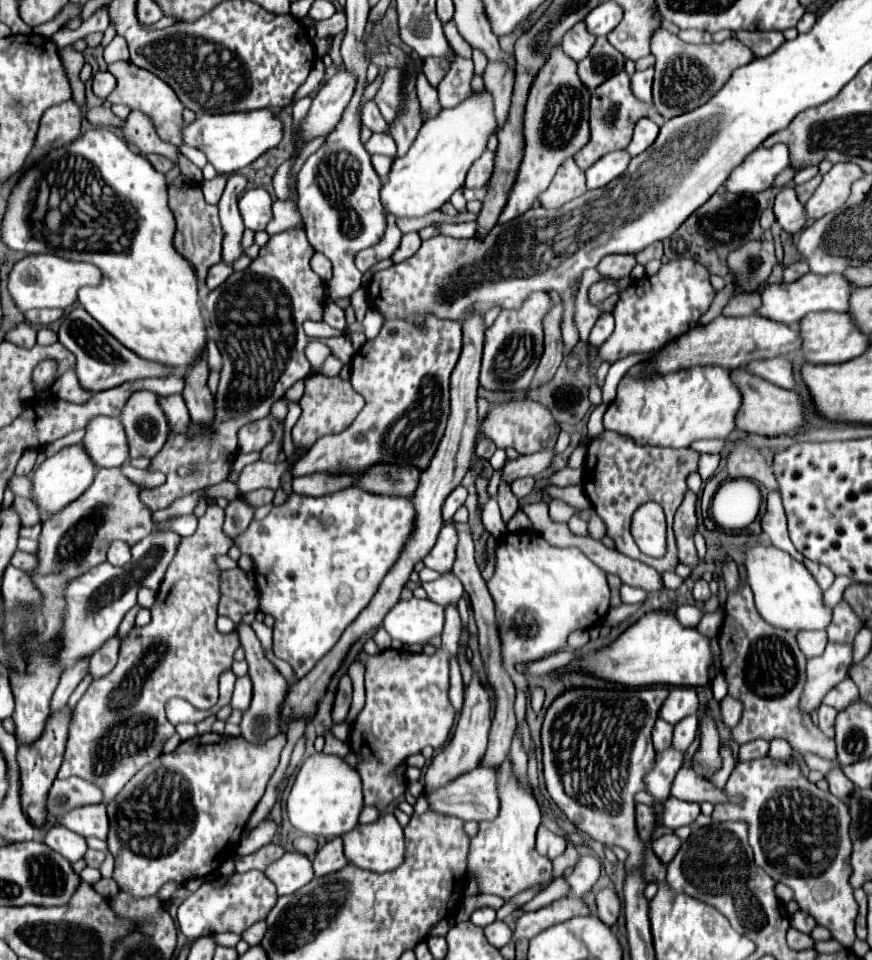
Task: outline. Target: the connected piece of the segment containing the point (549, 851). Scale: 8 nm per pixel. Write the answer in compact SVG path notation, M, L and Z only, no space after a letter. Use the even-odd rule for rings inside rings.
M545 824L539 826L539 830L537 830L537 850L539 850L539 854L553 860L559 854L563 854L565 846L567 846L567 838L563 834L549 830Z

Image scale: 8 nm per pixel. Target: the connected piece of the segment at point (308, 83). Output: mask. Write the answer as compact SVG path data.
M316 60L313 68L307 77L307 80L300 86L299 90L295 93L295 100L299 100L309 95L318 85L321 84L325 75L325 66L322 60Z

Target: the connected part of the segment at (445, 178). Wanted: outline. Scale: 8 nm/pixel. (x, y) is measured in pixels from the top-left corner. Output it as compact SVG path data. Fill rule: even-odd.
M473 94L461 106L441 110L433 120L423 122L413 146L401 158L393 160L393 166L381 186L381 204L385 214L395 218L421 218L441 208L449 196L465 182L465 174L473 160L481 156L487 146L489 134L497 130L493 116L491 96Z

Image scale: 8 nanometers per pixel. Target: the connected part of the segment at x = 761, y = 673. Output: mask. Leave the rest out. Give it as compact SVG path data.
M739 564L739 588L727 596L725 620L719 632L721 648L721 672L729 684L729 696L743 704L743 716L735 728L731 728L731 740L747 744L763 738L785 738L795 752L813 752L827 760L835 760L835 742L813 724L811 716L799 708L801 690L805 688L805 664L807 658L797 644L797 636L783 628L767 624L753 604L753 594L745 578L745 564Z

